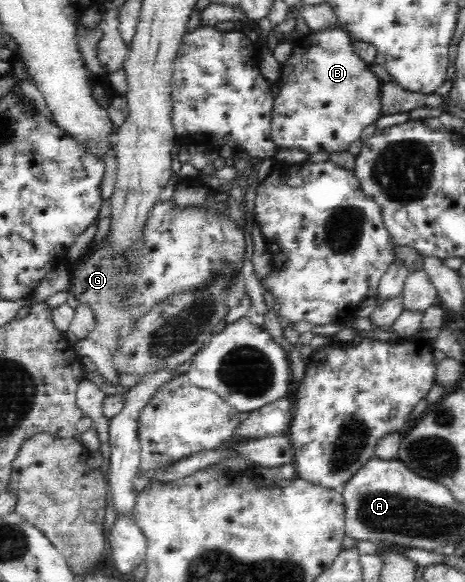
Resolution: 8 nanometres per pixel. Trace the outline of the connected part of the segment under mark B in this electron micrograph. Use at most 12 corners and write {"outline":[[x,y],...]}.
{"outline":[[339,28],[293,42],[277,148],[338,153],[381,116]]}

